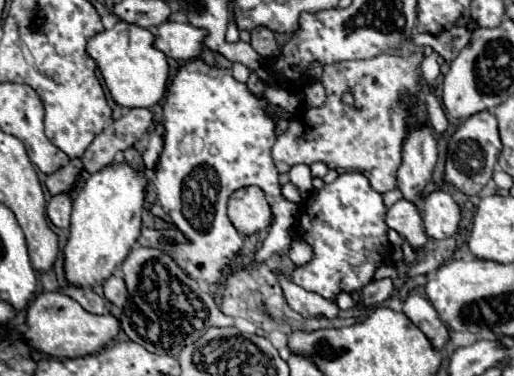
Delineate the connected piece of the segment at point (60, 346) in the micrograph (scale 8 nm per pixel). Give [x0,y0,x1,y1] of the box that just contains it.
[25,293,119,359]

